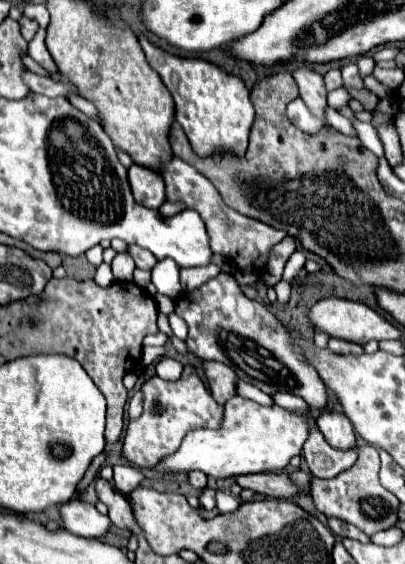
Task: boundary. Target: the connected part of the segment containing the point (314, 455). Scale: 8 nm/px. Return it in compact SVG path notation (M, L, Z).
M308 419L308 429L310 429L310 435L304 443L304 459L310 467L310 471L316 475L316 477L334 477L338 475L340 471L346 471L350 469L358 455L356 455L356 447L348 449L348 451L342 451L342 449L334 449L330 447L330 443L326 443L326 439L322 437L320 429L316 427L316 423L312 419Z

